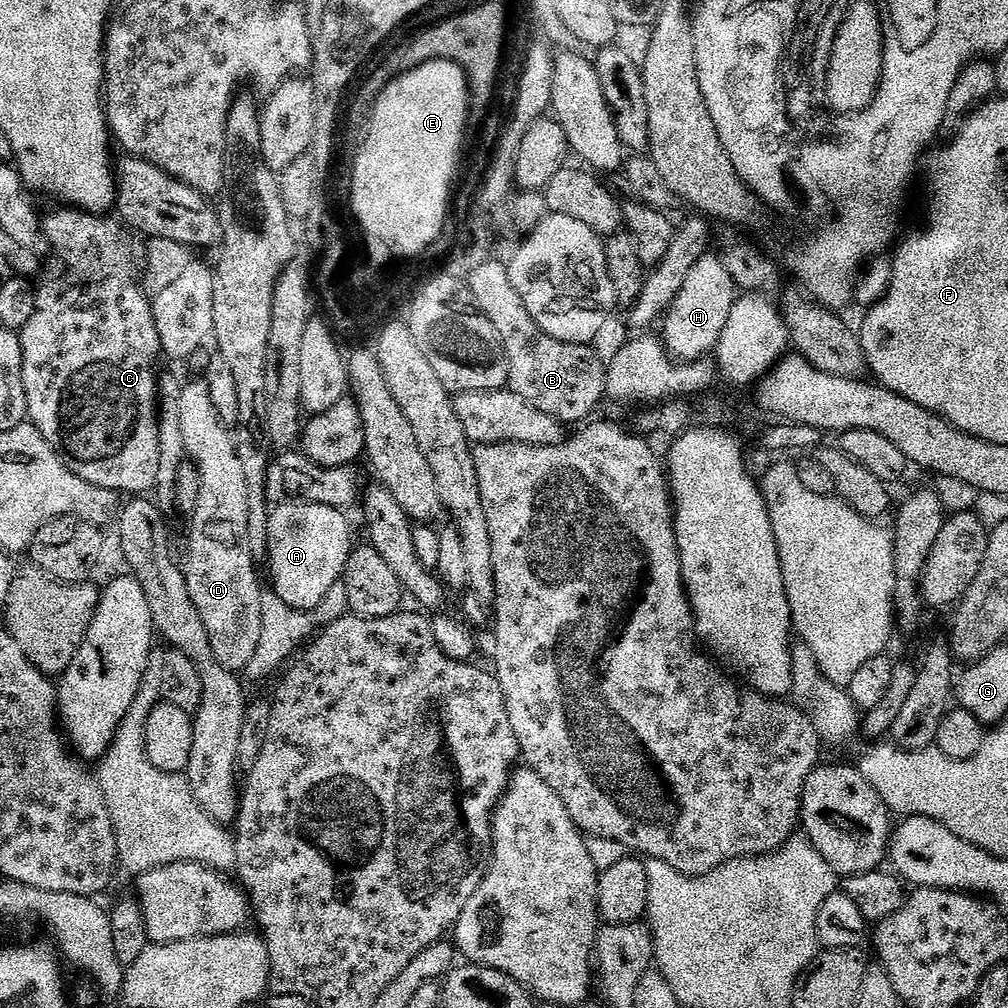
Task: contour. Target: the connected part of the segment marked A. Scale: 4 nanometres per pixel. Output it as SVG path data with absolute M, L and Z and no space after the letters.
M289 501L277 505L271 511L267 561L274 584L272 590L288 606L312 611L321 604L322 599L330 592L330 587L334 586L334 582L343 577L349 562L349 554L354 547L350 524L345 516L347 515L339 508L307 501Z

